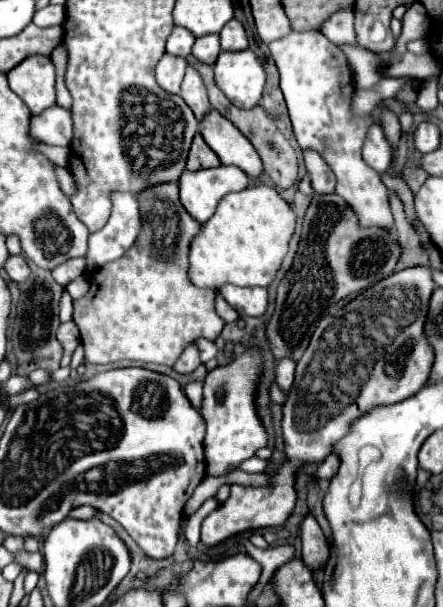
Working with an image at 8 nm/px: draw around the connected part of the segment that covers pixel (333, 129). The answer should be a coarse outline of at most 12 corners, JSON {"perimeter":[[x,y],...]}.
{"perimeter":[[321,32],[269,44],[301,150],[361,226],[393,228],[353,72]]}

